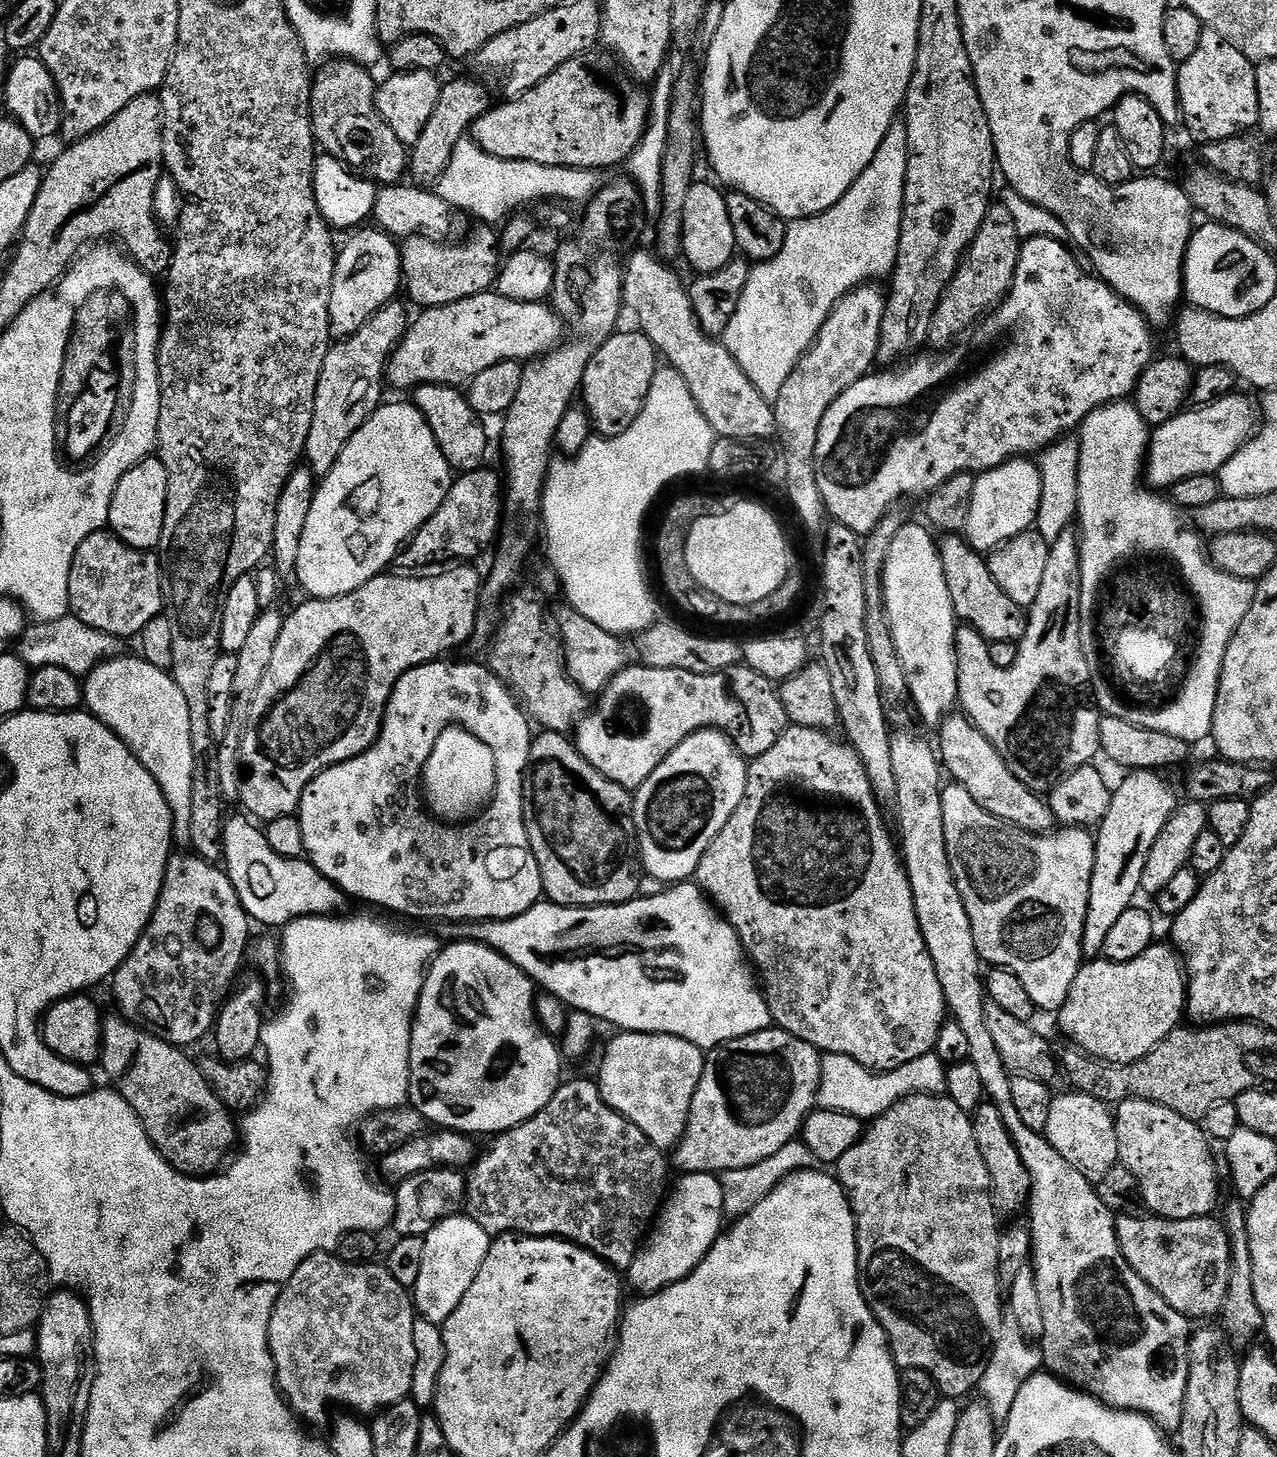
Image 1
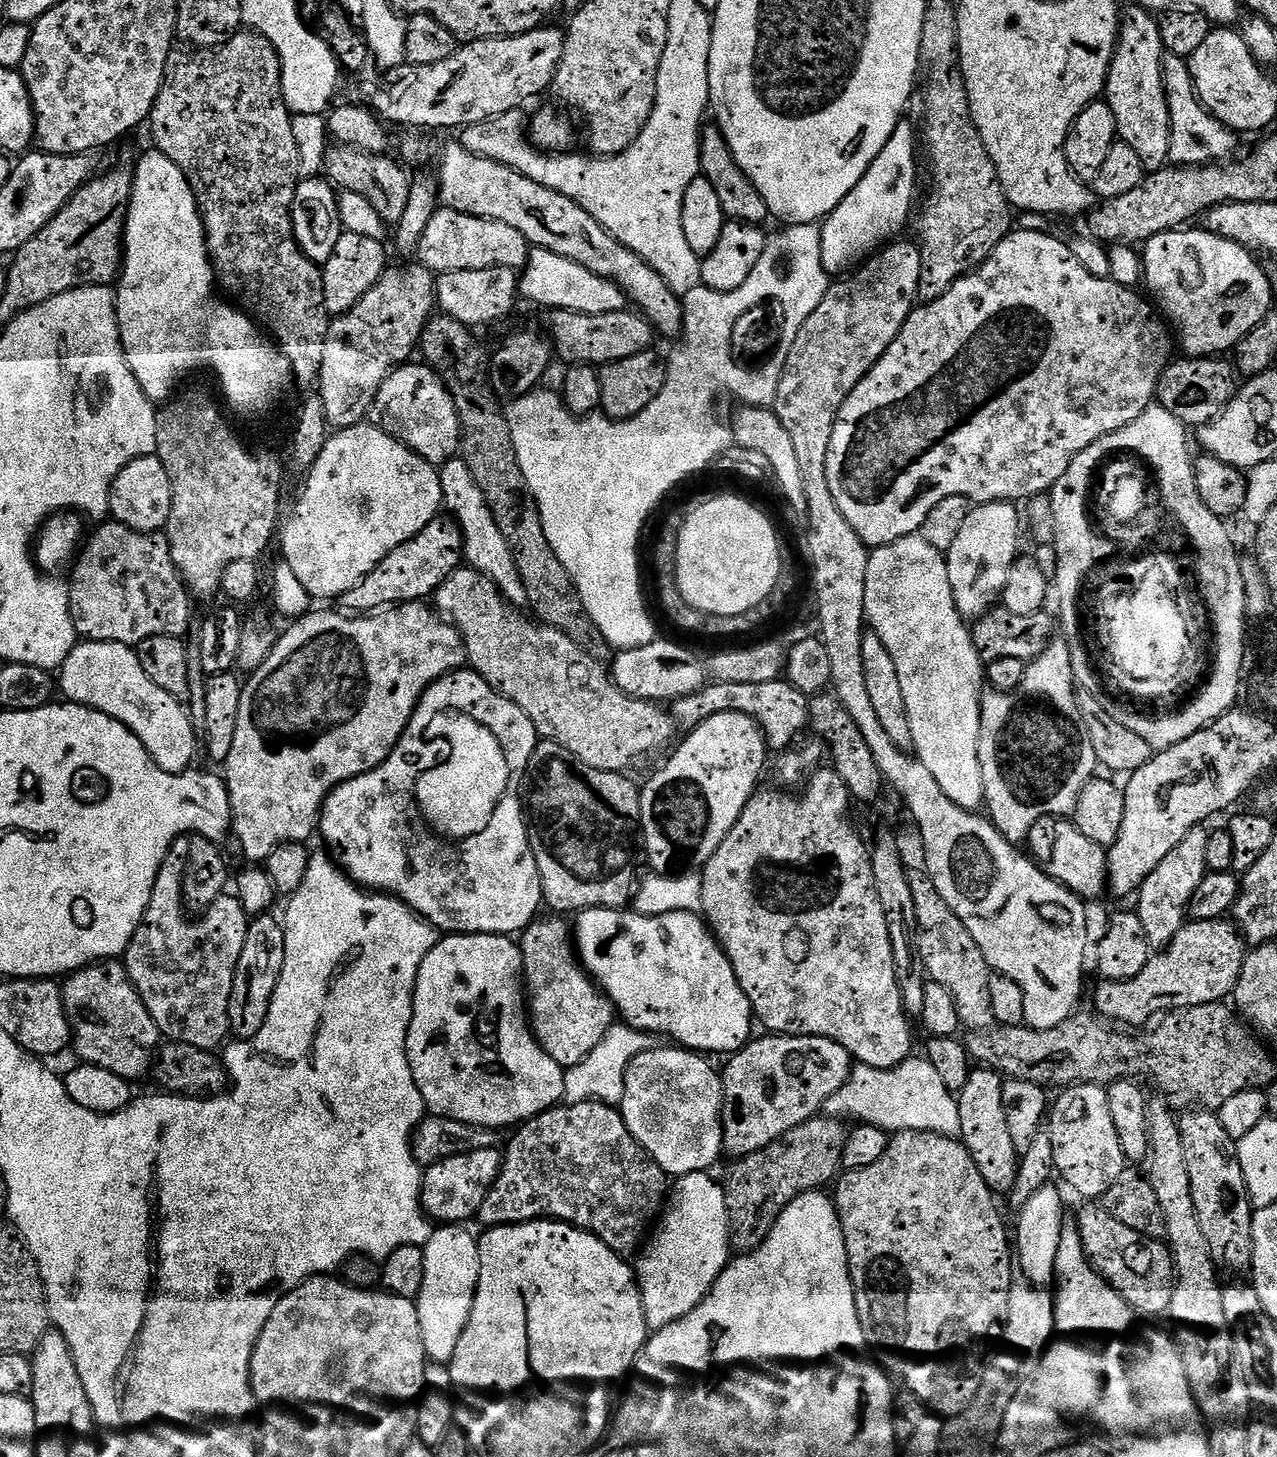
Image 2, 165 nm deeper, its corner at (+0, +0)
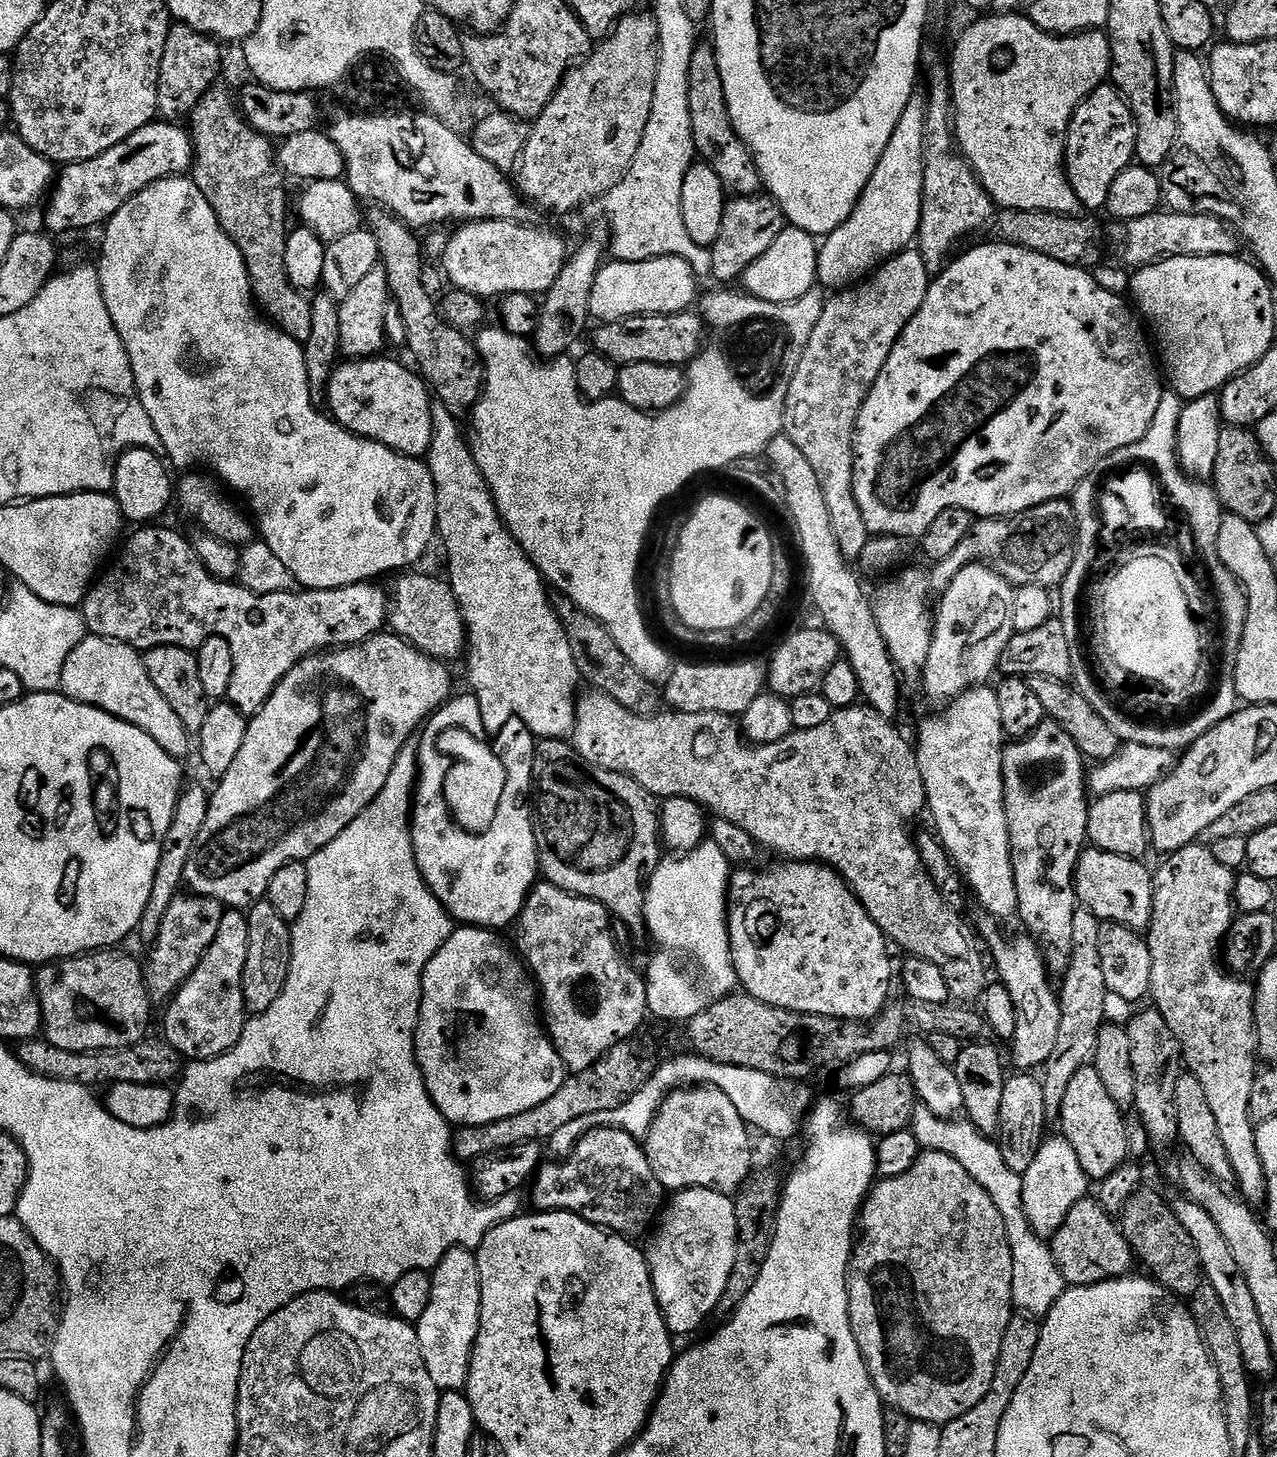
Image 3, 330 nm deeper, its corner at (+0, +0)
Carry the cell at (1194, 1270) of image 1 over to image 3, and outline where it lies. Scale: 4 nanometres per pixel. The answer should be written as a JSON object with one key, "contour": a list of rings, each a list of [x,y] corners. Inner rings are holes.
{"contour":[[[1085,1198],[1079,1200],[1070,1214],[1066,1214],[1066,1222],[1051,1237],[1052,1253],[1058,1262],[1058,1270],[1062,1270],[1065,1285],[1097,1284],[1103,1280],[1113,1280],[1115,1276],[1127,1276],[1133,1271],[1134,1253],[1114,1219],[1113,1213],[1100,1205],[1099,1199]]]}

